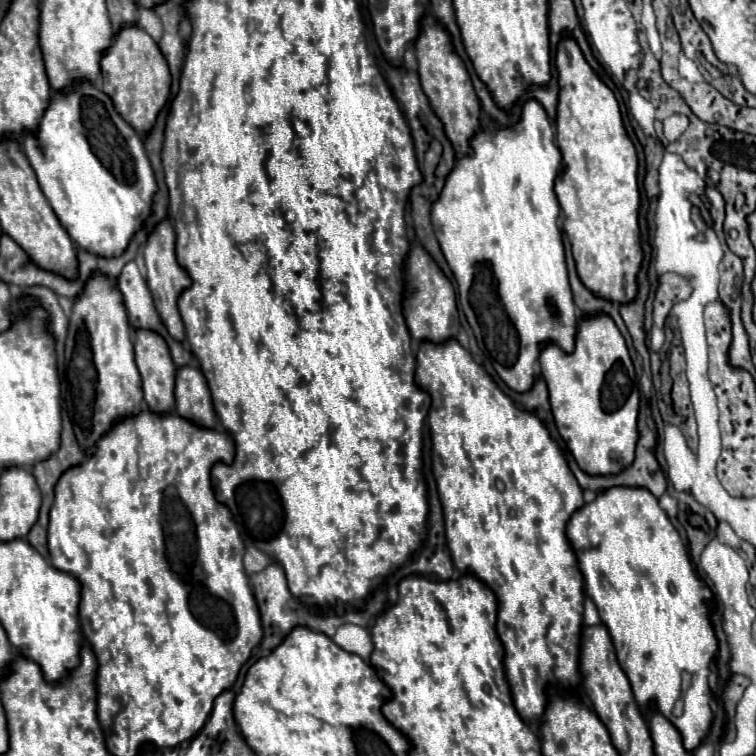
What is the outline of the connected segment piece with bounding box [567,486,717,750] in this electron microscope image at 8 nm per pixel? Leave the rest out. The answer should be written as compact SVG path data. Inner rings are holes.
M613 486L599 492L593 502L585 504L571 516L567 538L577 554L585 592L595 602L601 622L609 628L619 664L631 682L637 704L643 712L649 712L649 704L653 702L657 710L681 732L685 748L693 750L705 738L713 720L707 676L709 662L717 654L717 638L709 622L711 590L697 578L679 532L647 488ZM677 702L683 706L679 716L673 714Z

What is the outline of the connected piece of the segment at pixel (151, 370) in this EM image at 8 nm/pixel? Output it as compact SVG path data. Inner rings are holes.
M135 330L133 344L147 408L153 412L171 412L175 408L175 364L167 342L153 330Z

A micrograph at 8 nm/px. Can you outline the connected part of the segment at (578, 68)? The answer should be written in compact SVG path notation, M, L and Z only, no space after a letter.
M563 36L557 44L555 54L557 66L557 82L559 82L559 100L557 100L557 146L563 156L563 170L555 180L555 194L563 212L563 230L571 242L575 264L579 278L583 284L597 296L613 300L617 304L627 304L627 300L635 298L637 292L637 272L643 260L641 244L639 244L639 186L637 186L637 154L627 138L623 128L619 104L613 92L605 82L595 74L595 70L587 64L581 48L571 36Z

